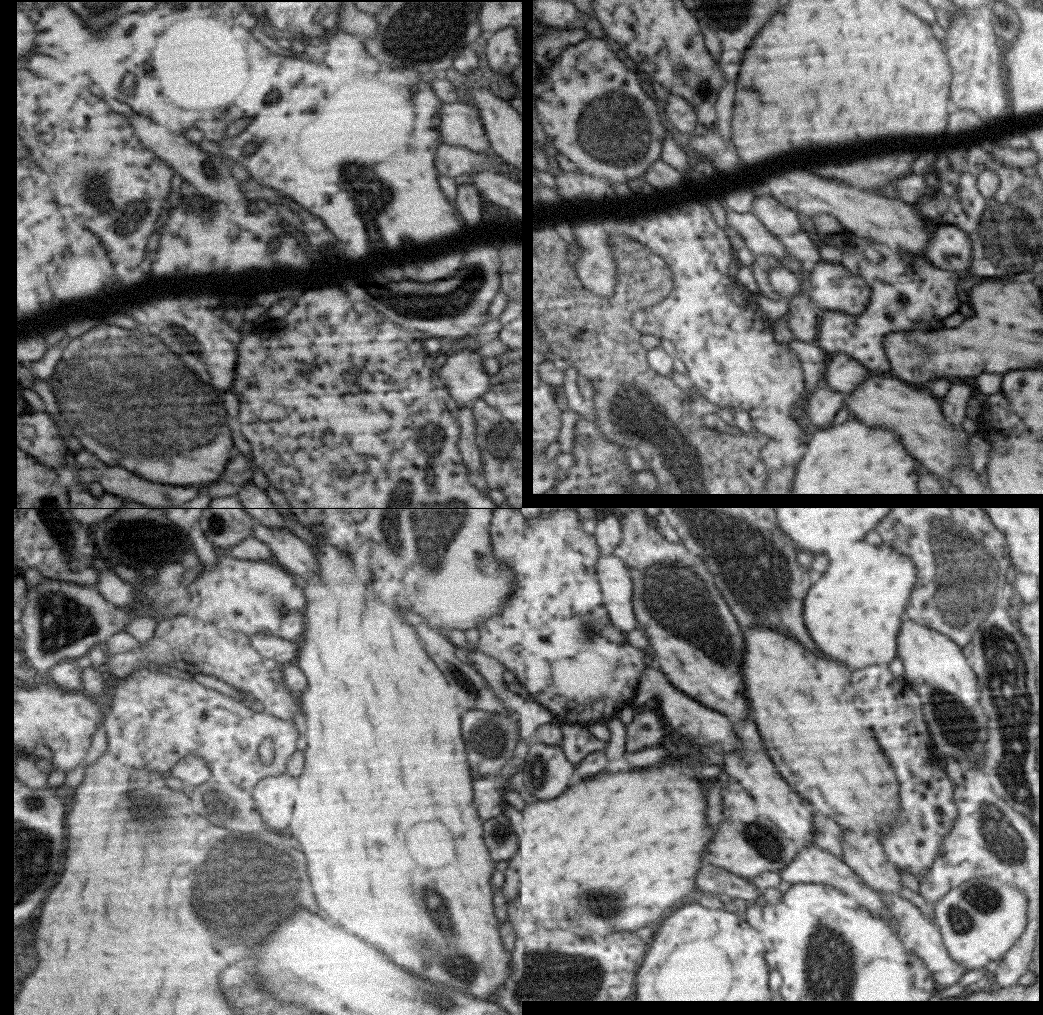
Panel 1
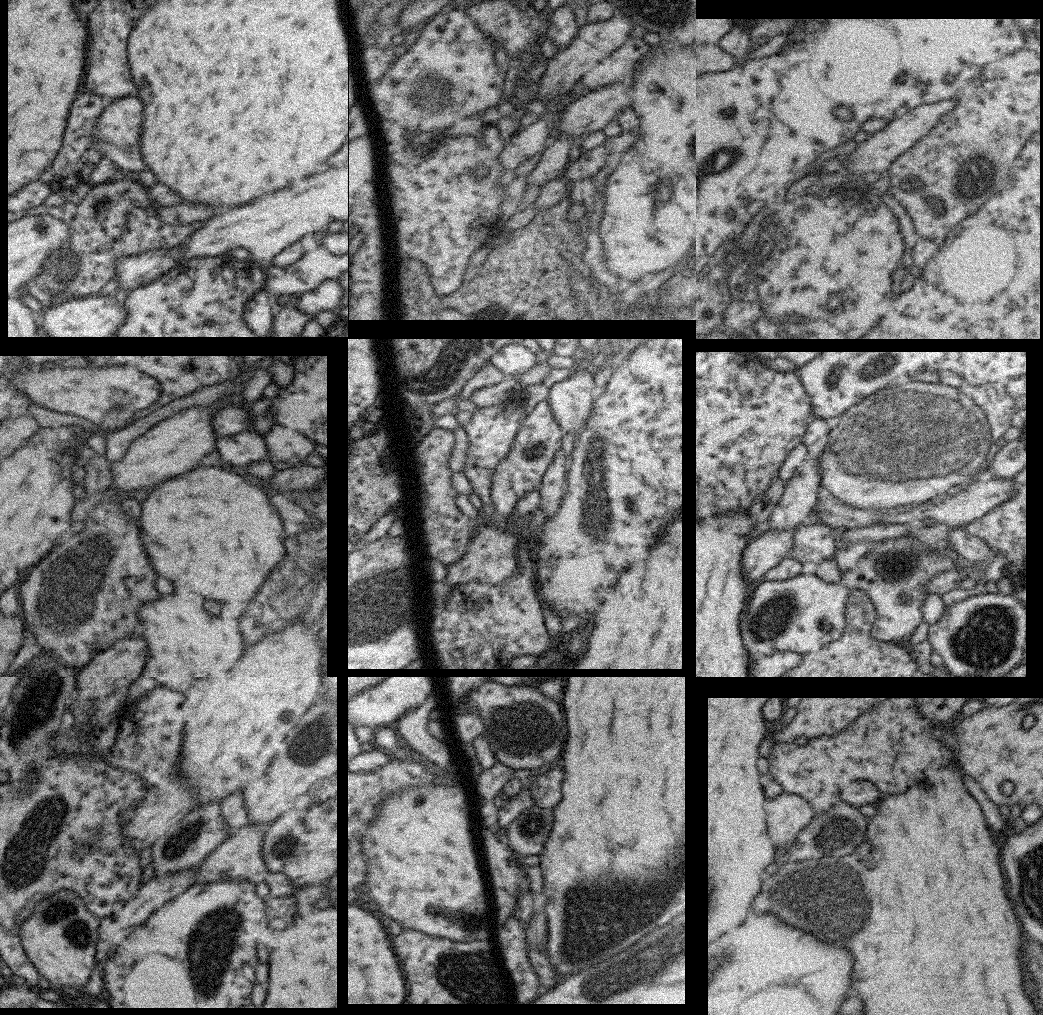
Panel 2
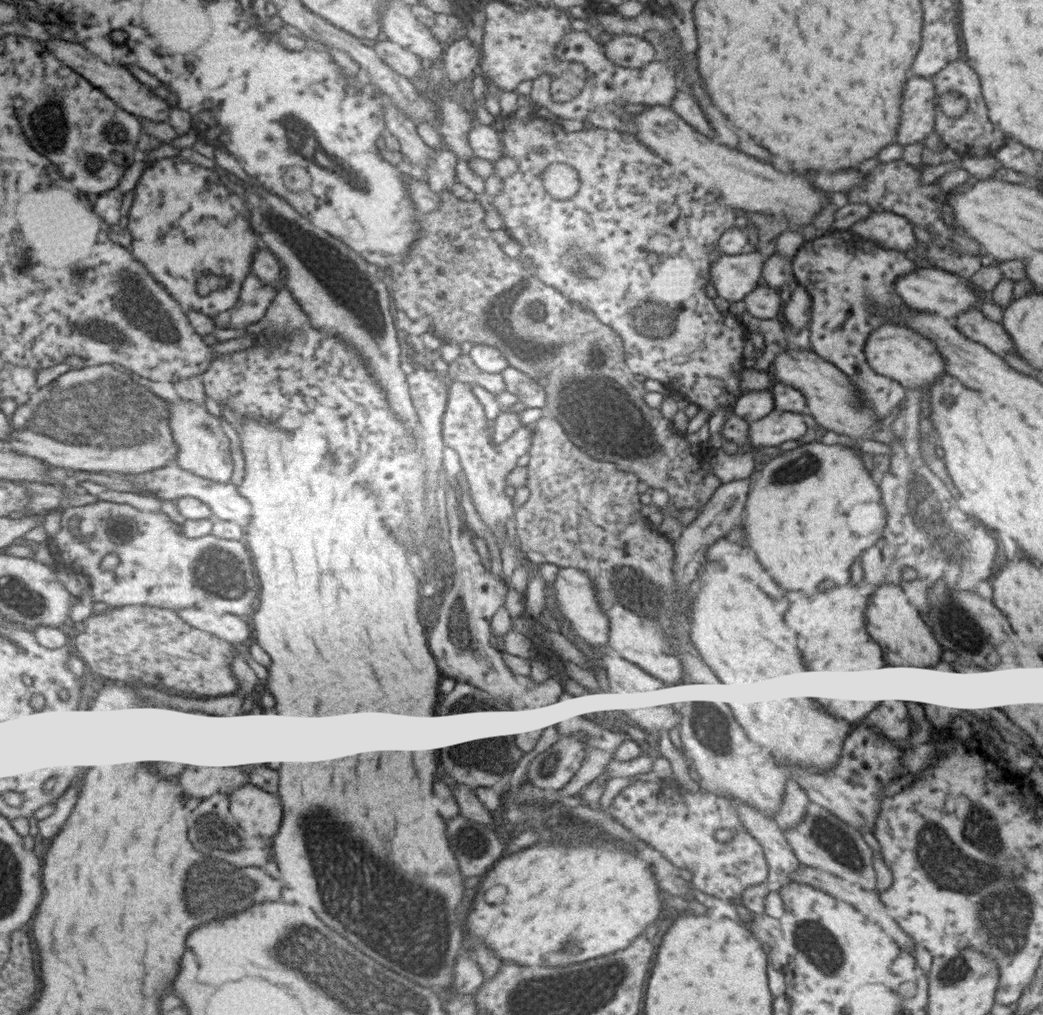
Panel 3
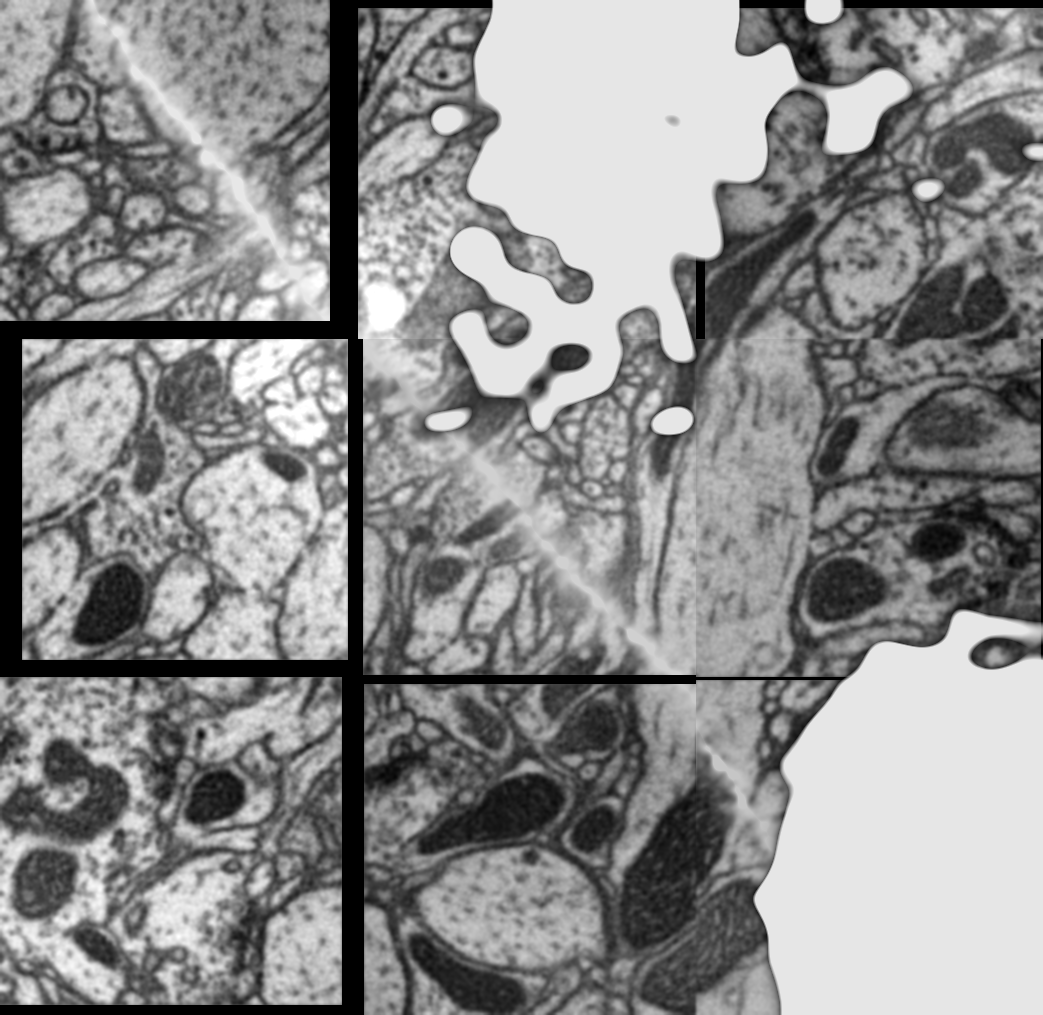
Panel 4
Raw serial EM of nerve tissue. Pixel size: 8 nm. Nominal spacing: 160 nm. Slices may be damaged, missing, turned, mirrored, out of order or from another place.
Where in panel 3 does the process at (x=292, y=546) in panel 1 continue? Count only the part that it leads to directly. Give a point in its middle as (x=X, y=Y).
(x=171, y=483)

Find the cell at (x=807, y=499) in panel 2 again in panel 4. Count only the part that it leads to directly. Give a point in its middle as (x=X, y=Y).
(x=850, y=447)

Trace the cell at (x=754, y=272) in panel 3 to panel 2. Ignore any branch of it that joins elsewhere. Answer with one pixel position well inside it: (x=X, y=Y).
(x=327, y=297)

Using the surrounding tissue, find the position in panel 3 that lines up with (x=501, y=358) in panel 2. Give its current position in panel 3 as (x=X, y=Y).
(x=506, y=350)

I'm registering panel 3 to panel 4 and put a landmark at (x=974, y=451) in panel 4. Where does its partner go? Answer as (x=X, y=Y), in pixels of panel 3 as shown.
(x=70, y=435)

